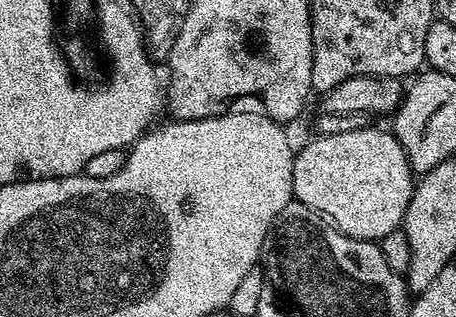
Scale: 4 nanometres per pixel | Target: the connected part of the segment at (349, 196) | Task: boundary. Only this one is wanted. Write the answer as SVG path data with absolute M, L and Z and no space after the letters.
M376 125L368 127L360 127L351 133L335 133L334 135L317 135L306 145L305 148L298 150L293 157L293 199L298 203L307 205L311 209L315 209L319 214L324 215L337 230L342 231L344 235L350 235L356 239L371 239L379 241L383 237L387 237L387 233L398 230L404 224L405 214L407 213L407 205L413 196L413 188L415 186L415 172L409 168L407 157L403 153L403 149L399 145L399 141L394 137L392 130L385 129L380 131Z

